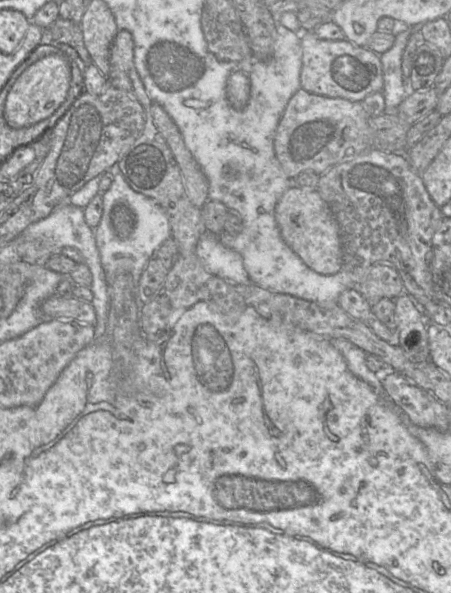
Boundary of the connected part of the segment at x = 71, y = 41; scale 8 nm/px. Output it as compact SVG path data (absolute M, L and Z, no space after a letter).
M58 18L43 29L41 45L52 45L63 51L70 61L75 61L81 69L92 63L85 47L80 24Z

